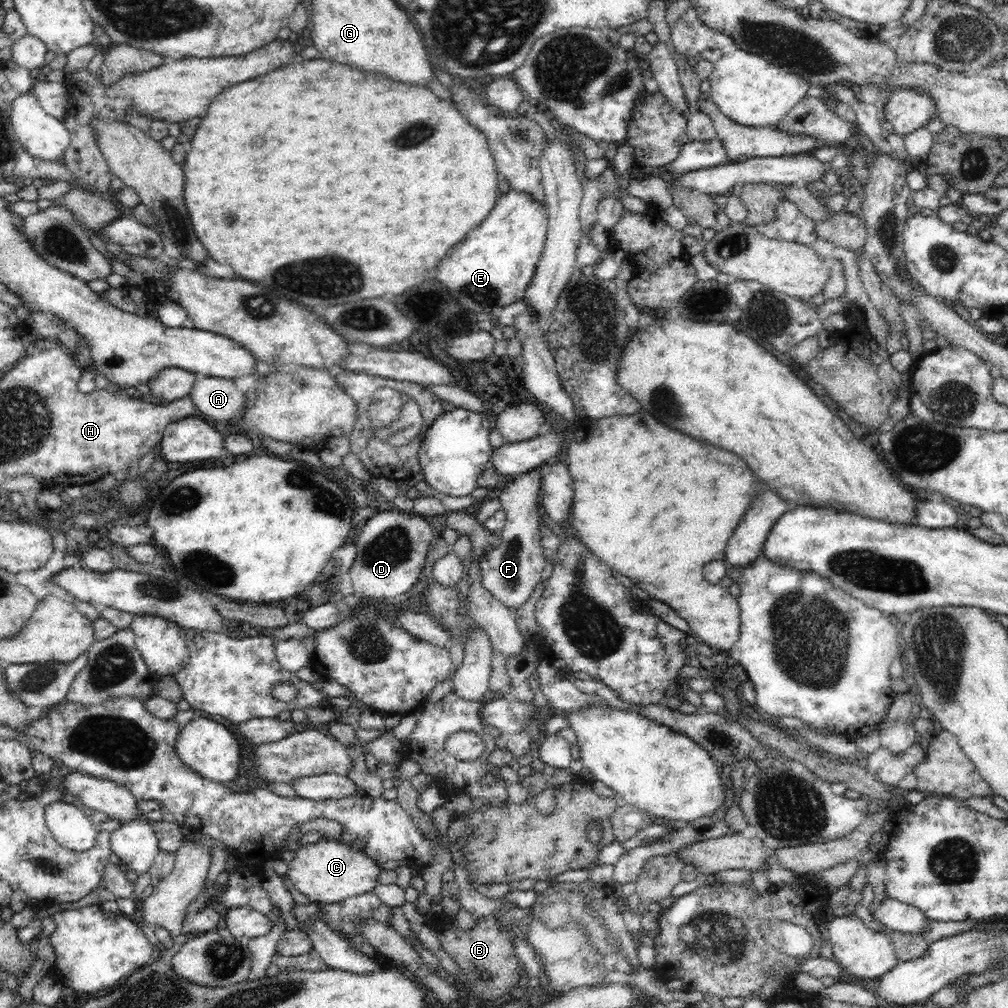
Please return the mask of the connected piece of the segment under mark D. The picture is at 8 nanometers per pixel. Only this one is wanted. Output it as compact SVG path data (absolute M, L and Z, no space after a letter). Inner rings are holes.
M377 511L364 524L355 546L357 555L351 568L352 594L360 599L396 602L420 578L426 564L434 530L427 519L404 511Z

